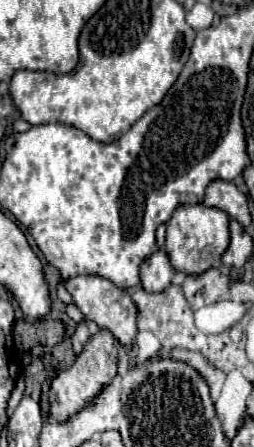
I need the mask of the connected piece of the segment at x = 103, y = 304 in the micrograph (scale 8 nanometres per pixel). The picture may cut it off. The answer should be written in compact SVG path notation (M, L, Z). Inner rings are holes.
M79 275L75 279L67 279L65 281L67 291L71 293L75 305L83 311L83 315L91 321L95 321L99 327L111 331L111 335L127 349L133 347L135 337L137 337L137 307L131 299L131 295L123 289L119 289L117 285L113 285L111 281L97 277L97 275Z

